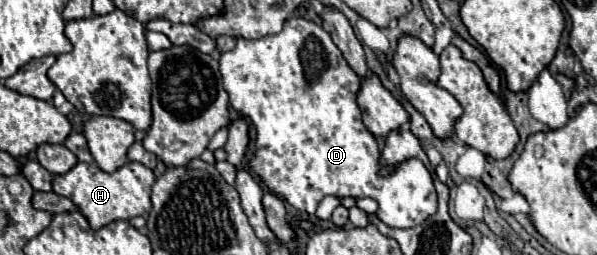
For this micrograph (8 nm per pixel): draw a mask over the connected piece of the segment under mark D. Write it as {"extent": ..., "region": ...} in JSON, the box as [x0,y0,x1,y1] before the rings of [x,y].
{"extent":[219,17,437,229],"region":[[[293,17],[285,21],[283,31],[277,35],[267,35],[257,41],[239,39],[231,51],[219,57],[219,69],[231,107],[245,115],[253,123],[257,133],[257,149],[247,167],[265,183],[265,187],[273,195],[279,195],[279,199],[287,201],[297,211],[315,215],[319,201],[327,195],[339,199],[371,197],[379,203],[377,217],[385,225],[395,229],[421,225],[429,215],[437,211],[437,193],[433,179],[419,159],[405,161],[389,177],[379,175],[379,145],[377,139],[365,129],[361,121],[361,109],[357,107],[357,87],[361,87],[361,79],[351,71],[341,51],[331,41],[331,35],[321,25]]]}

